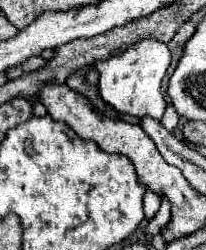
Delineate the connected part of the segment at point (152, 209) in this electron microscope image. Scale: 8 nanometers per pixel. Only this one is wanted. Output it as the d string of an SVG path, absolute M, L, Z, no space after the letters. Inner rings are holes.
M147 190L145 192L145 216L153 218L155 212L159 210L159 204L161 204L161 196L155 194L155 192L151 192L151 190Z

